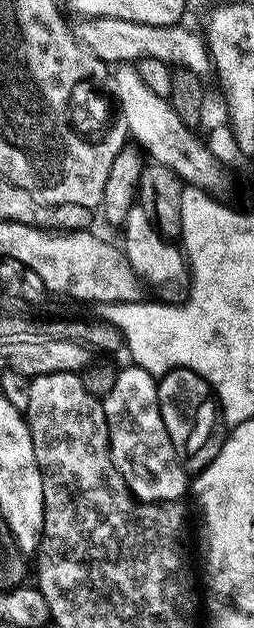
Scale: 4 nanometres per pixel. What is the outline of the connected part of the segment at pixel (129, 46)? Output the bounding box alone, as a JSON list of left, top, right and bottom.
[76,18,211,75]

